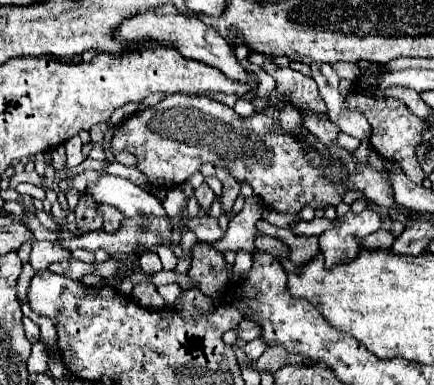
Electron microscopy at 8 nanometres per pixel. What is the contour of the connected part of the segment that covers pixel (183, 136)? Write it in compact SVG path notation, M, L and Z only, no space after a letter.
M169 95L155 107L149 107L145 111L139 111L125 119L121 125L113 129L113 141L111 141L111 153L129 151L139 159L137 169L145 173L149 183L153 187L175 187L185 183L193 173L201 169L201 165L211 163L213 167L227 169L235 181L247 183L253 193L263 201L267 209L279 211L279 213L299 213L303 207L313 209L325 209L335 207L343 199L341 187L337 183L329 183L317 167L309 167L309 159L305 159L305 151L301 151L301 143L293 139L293 135L285 135L285 131L277 131L277 107L269 107L265 111L259 111L251 117L239 117L231 107L217 103L209 97L197 97L197 95Z

